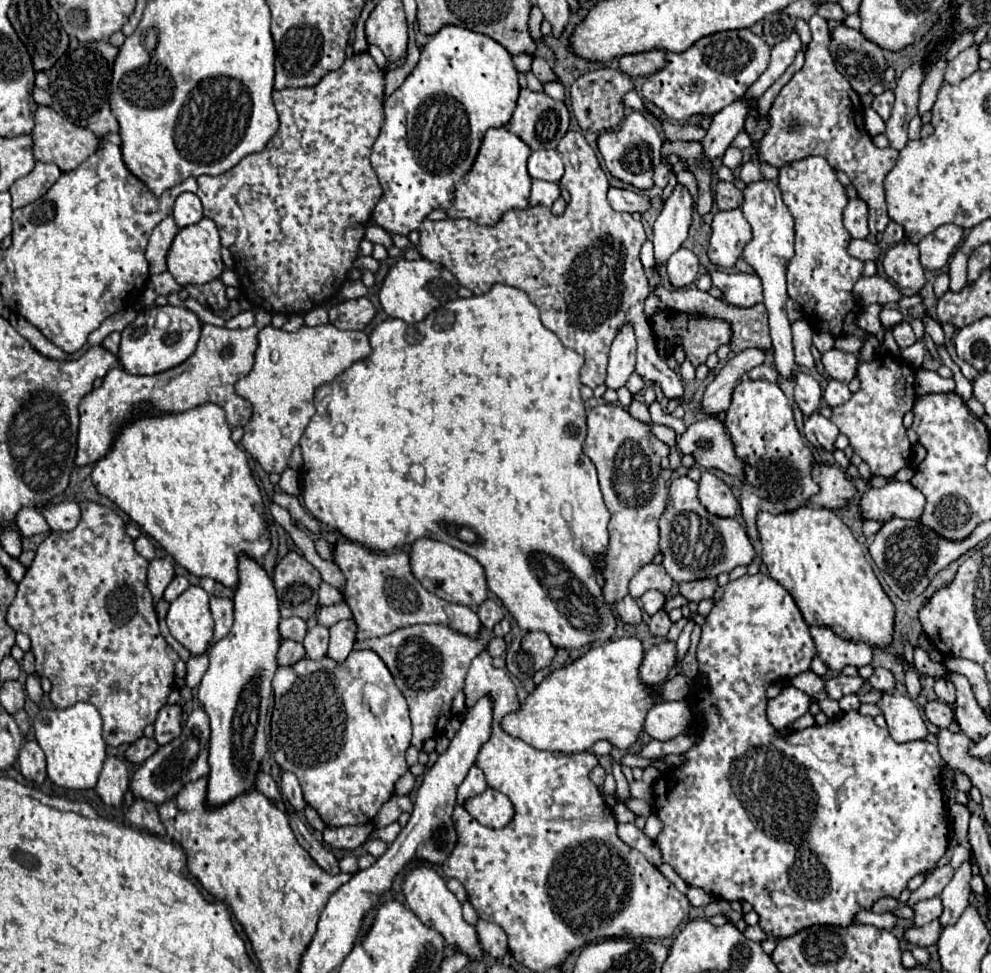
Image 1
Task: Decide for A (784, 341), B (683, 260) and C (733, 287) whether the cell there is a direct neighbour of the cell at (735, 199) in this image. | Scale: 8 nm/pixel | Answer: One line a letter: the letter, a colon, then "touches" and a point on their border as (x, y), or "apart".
A: touches (743, 199)
B: apart
C: apart

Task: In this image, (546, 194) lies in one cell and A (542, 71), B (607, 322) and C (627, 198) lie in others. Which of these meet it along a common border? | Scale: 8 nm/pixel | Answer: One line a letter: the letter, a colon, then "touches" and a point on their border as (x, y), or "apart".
A: apart
B: touches (540, 206)
C: apart

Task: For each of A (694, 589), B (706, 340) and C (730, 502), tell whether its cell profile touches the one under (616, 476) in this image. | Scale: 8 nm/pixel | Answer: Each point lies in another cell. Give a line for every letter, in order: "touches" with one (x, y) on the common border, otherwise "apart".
A: apart
B: apart
C: apart

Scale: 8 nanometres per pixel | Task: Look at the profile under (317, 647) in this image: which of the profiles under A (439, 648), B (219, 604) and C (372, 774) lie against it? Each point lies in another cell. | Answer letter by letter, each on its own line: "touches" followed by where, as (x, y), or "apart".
A: apart
B: apart
C: touches (313, 659)

